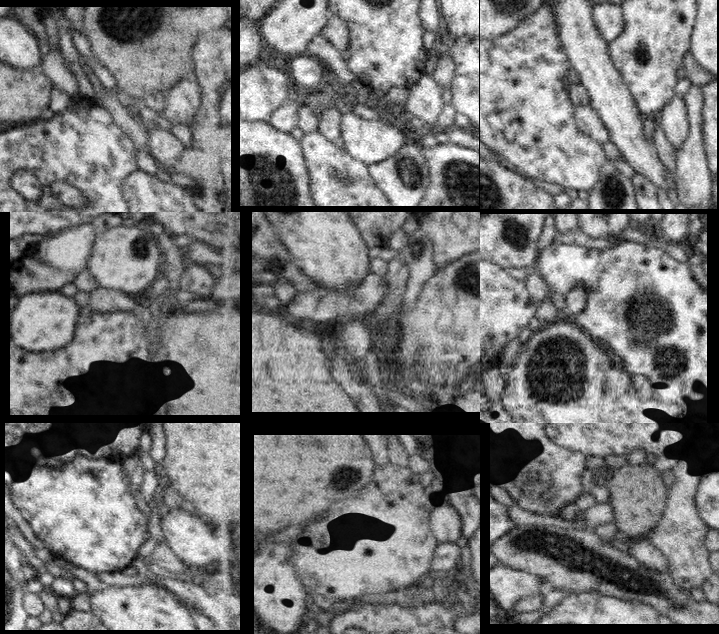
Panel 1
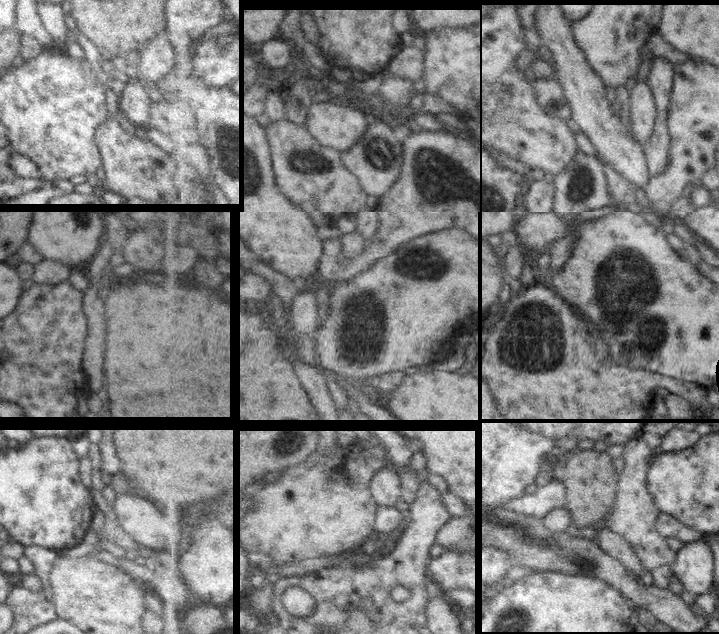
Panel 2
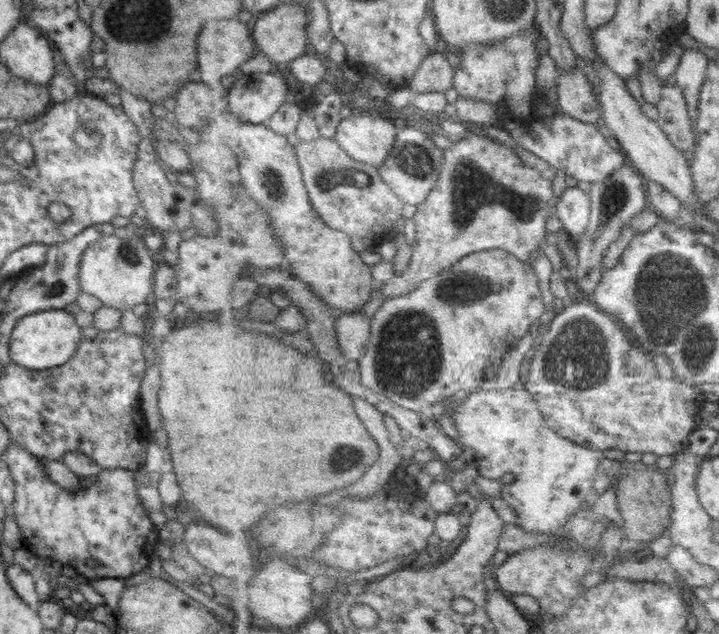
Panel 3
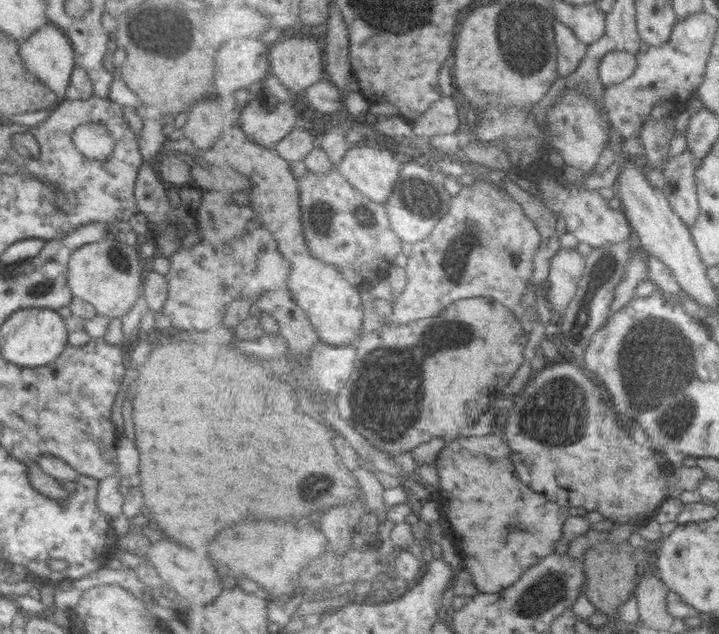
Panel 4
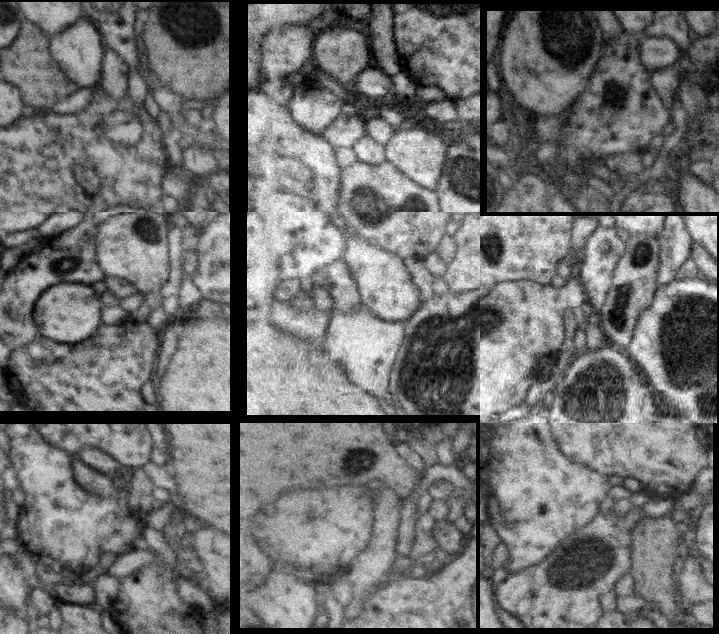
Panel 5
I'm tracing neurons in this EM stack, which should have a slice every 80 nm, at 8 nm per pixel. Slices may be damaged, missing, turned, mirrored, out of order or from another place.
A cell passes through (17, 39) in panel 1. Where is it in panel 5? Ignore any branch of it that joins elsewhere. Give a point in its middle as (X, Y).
(78, 51)

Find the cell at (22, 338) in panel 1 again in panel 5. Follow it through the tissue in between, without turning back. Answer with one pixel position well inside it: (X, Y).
(67, 313)

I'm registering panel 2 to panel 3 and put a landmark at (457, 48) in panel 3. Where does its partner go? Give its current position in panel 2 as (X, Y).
(431, 40)

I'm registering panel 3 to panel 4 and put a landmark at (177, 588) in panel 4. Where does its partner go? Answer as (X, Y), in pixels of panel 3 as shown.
(219, 573)

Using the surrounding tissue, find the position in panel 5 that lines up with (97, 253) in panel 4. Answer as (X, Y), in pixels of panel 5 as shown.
(128, 226)

